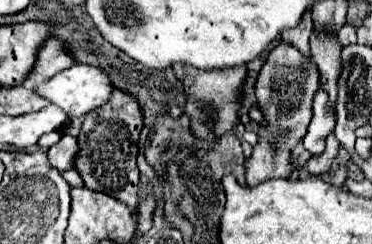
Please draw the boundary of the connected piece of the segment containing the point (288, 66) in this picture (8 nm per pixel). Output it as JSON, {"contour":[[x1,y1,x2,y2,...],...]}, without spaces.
{"contour":[[279,41,277,47,269,51,255,81,257,103,267,121,267,127,261,127,259,141,253,147,251,157,245,159,245,181,249,181,251,187,259,185,261,181,291,175,291,151,307,133,307,125,313,117,313,99,317,89,317,65,303,53,299,53,293,45]]}

